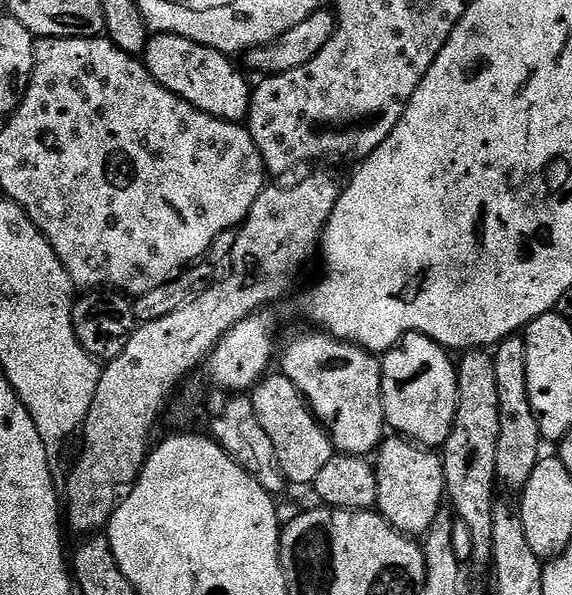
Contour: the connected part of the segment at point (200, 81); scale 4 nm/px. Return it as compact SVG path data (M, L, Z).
M165 32L149 35L142 57L142 63L148 67L148 73L159 84L166 86L170 94L190 102L190 106L214 118L238 124L247 121L253 85L248 84L249 77L241 71L238 64L236 69L232 60L235 59L231 55L214 50L210 46L202 46L198 42L190 42L190 38Z

